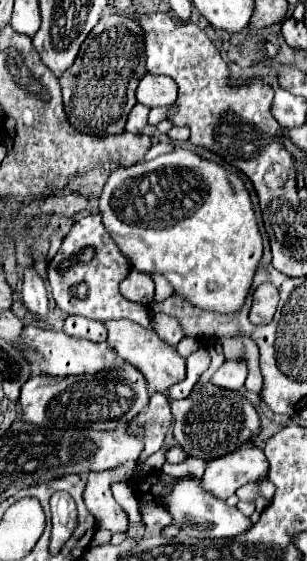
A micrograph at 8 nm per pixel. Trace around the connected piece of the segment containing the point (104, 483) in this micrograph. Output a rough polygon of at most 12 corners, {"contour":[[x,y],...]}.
{"contour":[[132,464],[90,472],[84,504],[98,526],[126,530],[110,482],[130,480]]}

